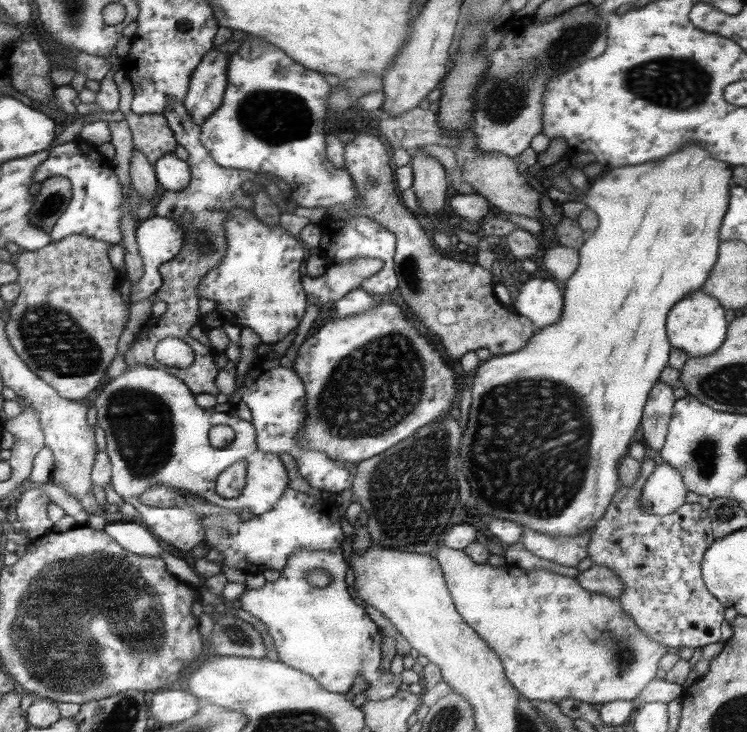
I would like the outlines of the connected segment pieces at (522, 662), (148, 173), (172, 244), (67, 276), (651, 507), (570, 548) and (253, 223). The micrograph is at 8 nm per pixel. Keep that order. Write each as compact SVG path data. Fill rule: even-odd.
M446 546L440 548L440 552L434 555L437 556L436 559L439 560L439 564L442 566L447 587L451 591L451 597L455 601L455 607L458 609L460 616L476 630L480 637L484 638L484 641L487 642L488 646L491 646L492 650L495 650L504 666L504 670L506 670L508 681L519 689L524 698L528 698L534 703L552 702L558 705L565 698L573 698L590 705L598 703L604 705L622 700L634 702L644 688L648 687L648 684L655 679L656 673L659 672L658 664L662 655L671 652L666 645L662 645L662 643L648 637L648 634L644 634L643 630L635 624L635 621L623 611L622 604L619 603L616 597L611 598L604 594L588 592L587 589L579 586L575 578L556 574L549 570L524 570L510 564L505 564L503 567L495 567L489 563L476 564L476 561L473 561L464 551Z
M136 147L130 157L130 179L136 192L145 200L151 200L157 192L159 183L154 168L146 156Z
M153 216L140 221L140 226L136 228L136 244L138 245L139 255L143 260L144 272L136 291L130 292L132 303L146 300L159 291L163 286L162 267L167 266L178 256L180 249L183 247L183 242L184 228L176 225L176 221L160 216Z
M71 235L67 239L52 241L39 251L24 251L13 263L18 271L17 283L22 292L14 300L5 331L15 351L22 360L28 360L28 368L36 372L61 397L77 401L88 396L104 378L108 366L116 358L116 344L124 330L126 310L120 296L120 272L111 263L108 244L84 235Z
M659 461L645 480L641 492L641 505L651 513L666 516L686 504L688 488L683 474L672 465Z
M524 530L524 536L522 536L522 544L528 552L567 567L576 567L581 560L590 555L587 551L590 542L591 532L580 536L548 538L534 530Z
M252 210L226 211L231 212L224 223L229 240L227 258L205 276L199 285L199 296L215 303L216 312L224 322L252 328L262 344L282 346L284 338L300 324L306 312L307 292L300 284L304 248L281 226L270 228L262 224Z

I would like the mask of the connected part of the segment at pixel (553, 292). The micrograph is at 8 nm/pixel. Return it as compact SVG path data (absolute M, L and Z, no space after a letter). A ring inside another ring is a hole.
M532 278L522 286L513 306L518 314L528 317L543 329L560 320L563 314L562 290L552 280Z

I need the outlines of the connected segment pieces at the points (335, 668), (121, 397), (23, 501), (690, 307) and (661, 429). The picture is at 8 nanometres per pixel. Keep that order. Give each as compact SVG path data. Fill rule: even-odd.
M342 547L297 550L296 562L281 570L279 579L266 582L260 589L246 589L243 592L239 598L241 608L266 624L280 656L279 662L292 664L292 668L307 673L325 689L340 695L348 694L354 680L362 676L369 685L364 690L368 702L388 700L398 691L402 676L392 675L390 670L384 671L384 676L380 672L382 632L350 598L344 580L348 564L342 552ZM312 570L327 572L329 583L315 587L304 580L305 574Z
M135 366L126 369L122 375L106 382L100 389L101 393L95 401L97 408L97 423L104 429L107 445L105 453L109 456L111 468L111 483L115 491L122 497L123 502L133 504L138 511L138 518L158 539L165 540L174 545L183 553L191 553L194 546L205 542L205 528L201 518L192 513L190 509L180 507L157 507L144 504L141 497L144 491L157 484L171 486L175 490L183 490L183 494L191 494L195 498L201 498L209 504L227 508L230 512L241 513L250 510L252 514L260 516L271 511L279 500L283 498L288 486L288 472L277 454L262 452L259 450L256 440L258 434L254 432L254 426L240 416L236 416L236 406L231 402L217 405L212 409L200 408L195 394L178 377L172 376L164 369L150 366ZM217 424L228 424L236 432L236 438L229 446L222 449L212 447L209 442L209 430ZM238 460L246 460L247 483L238 498L230 499L220 497L216 493L216 478L226 467Z
M30 489L18 494L17 515L24 530L32 540L49 533L53 527L48 516L48 507L52 500L40 489Z
M696 291L680 300L667 316L667 336L672 348L683 350L689 357L703 358L715 354L727 340L727 328L730 322L724 317L725 308L704 291Z
M658 381L650 391L642 417L642 443L655 455L663 446L668 435L673 408L677 399L669 384Z

